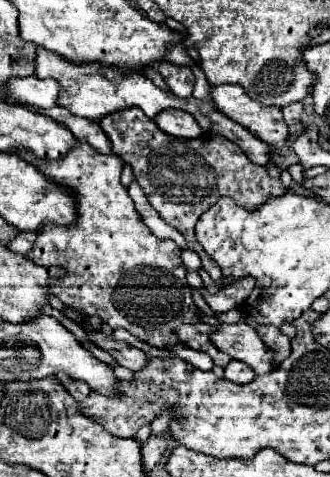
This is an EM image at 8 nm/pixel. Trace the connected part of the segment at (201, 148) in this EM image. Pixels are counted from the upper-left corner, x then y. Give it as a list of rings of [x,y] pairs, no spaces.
[[[134,106],[132,110],[120,110],[120,114],[100,118],[98,124],[110,138],[114,154],[132,166],[134,176],[152,208],[162,216],[164,222],[186,236],[188,248],[198,252],[204,270],[212,276],[214,282],[222,278],[220,268],[214,266],[208,254],[204,254],[204,248],[194,236],[194,226],[200,214],[214,206],[222,196],[236,200],[246,210],[256,210],[262,206],[262,202],[268,202],[268,198],[280,198],[280,194],[286,192],[278,178],[270,178],[268,170],[262,166],[252,166],[252,162],[244,158],[244,150],[240,150],[234,142],[228,142],[228,138],[204,134],[200,138],[186,140],[164,134],[158,130],[152,118],[144,118],[144,112],[136,110]]]

